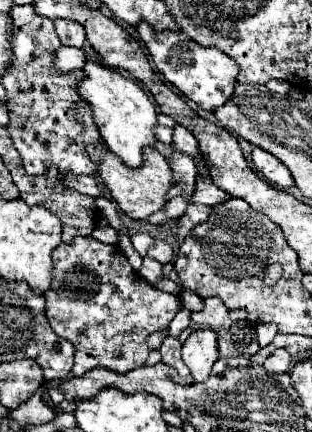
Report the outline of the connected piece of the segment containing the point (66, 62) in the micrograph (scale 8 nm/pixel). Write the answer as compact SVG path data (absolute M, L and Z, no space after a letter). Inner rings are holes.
M61 46L55 52L55 66L61 72L73 72L77 68L83 68L85 66L85 52L81 48L65 48L65 46ZM57 58L59 58L59 64L57 64Z

